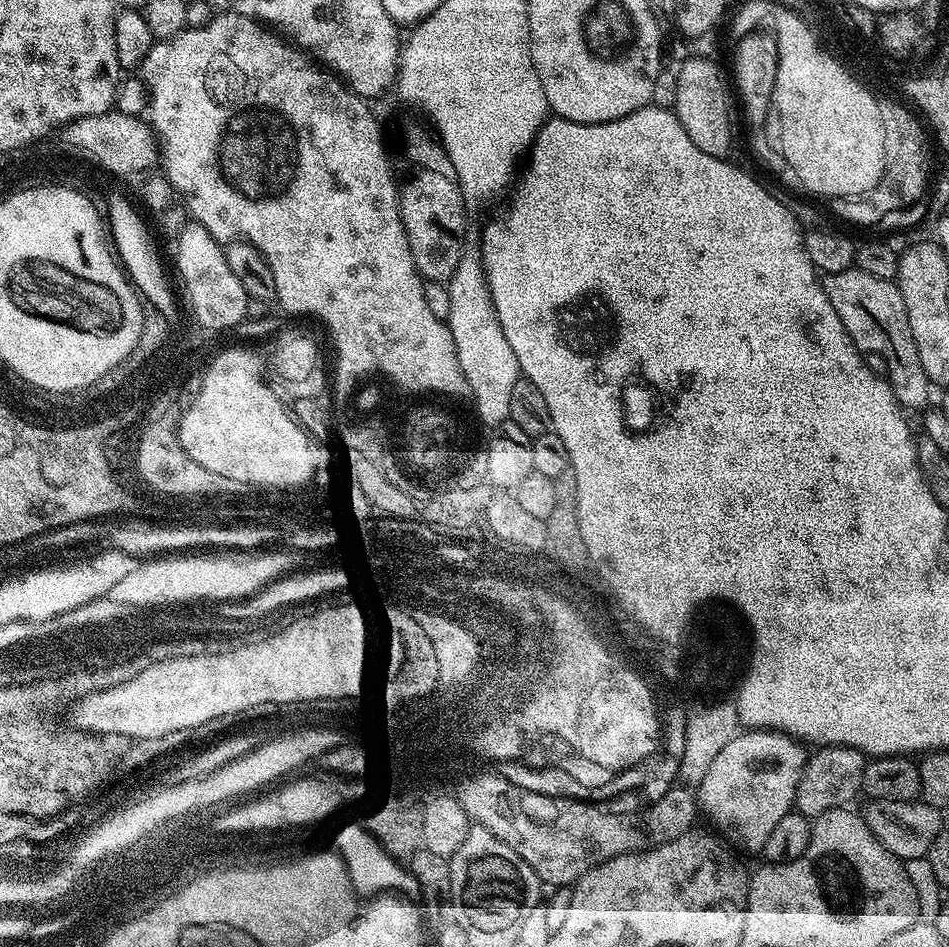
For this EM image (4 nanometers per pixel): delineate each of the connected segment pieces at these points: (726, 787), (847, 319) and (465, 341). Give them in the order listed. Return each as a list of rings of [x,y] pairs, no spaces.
[[[741,731],[714,758],[698,785],[699,811],[703,815],[705,812],[728,835],[737,849],[763,853],[770,830],[787,812],[793,811],[796,787],[808,758],[805,745],[785,732]]]
[[[855,266],[841,272],[830,272],[823,277],[824,293],[834,306],[834,314],[842,318],[846,334],[865,354],[878,354],[886,358],[887,381],[892,386],[896,401],[905,410],[929,407],[930,381],[922,362],[918,359],[918,346],[914,346],[914,334],[910,334],[910,318],[906,318],[906,304],[902,302],[900,287],[890,280],[874,278]]]
[[[463,256],[446,287],[450,294],[450,318],[446,323],[458,350],[462,374],[466,374],[466,382],[470,382],[474,394],[476,415],[480,417],[481,425],[503,424],[510,414],[510,393],[514,390],[514,382],[521,379],[522,373],[518,358],[514,358],[514,350],[510,350],[510,342],[506,342],[506,334],[502,334],[481,257]]]

